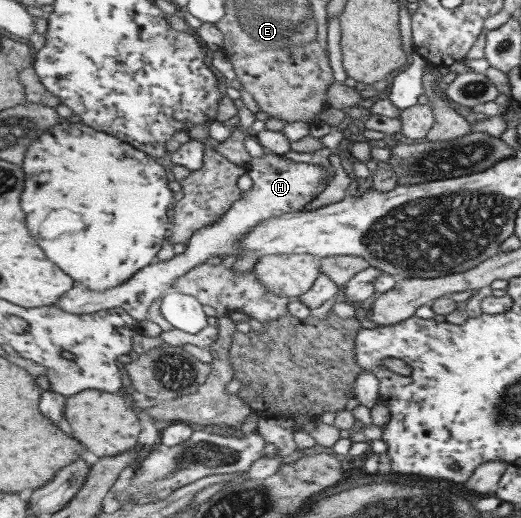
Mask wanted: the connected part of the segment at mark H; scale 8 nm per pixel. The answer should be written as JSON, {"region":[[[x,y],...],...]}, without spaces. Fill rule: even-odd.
{"region":[[[267,150],[262,156],[254,158],[247,168],[247,174],[254,181],[252,188],[243,191],[242,198],[238,199],[238,202],[234,202],[234,206],[220,220],[194,232],[182,254],[175,254],[173,258],[164,262],[154,261],[134,274],[127,282],[105,291],[91,291],[84,286],[84,282],[77,282],[77,285],[69,293],[66,293],[54,307],[64,309],[73,315],[90,315],[102,310],[122,307],[136,320],[147,320],[150,307],[160,297],[163,298],[166,293],[174,290],[178,278],[182,275],[186,275],[194,267],[208,262],[212,257],[240,253],[242,251],[240,241],[244,239],[246,233],[250,233],[254,227],[268,219],[292,212],[301,212],[312,199],[316,199],[330,185],[326,166],[298,162],[298,160],[284,158],[284,155],[274,154]]]}

